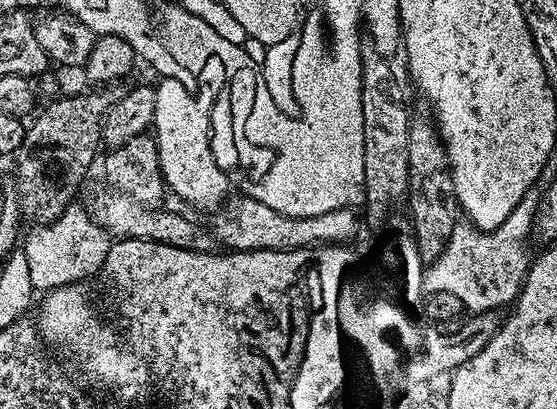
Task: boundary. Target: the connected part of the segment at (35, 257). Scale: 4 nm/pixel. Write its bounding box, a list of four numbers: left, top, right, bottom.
[21,209,112,292]

